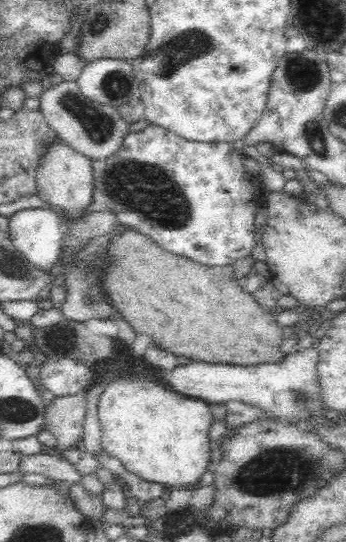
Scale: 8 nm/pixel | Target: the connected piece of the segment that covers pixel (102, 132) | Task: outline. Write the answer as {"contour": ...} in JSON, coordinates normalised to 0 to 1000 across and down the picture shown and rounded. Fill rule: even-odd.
{"contour":[[[179,149],[130,164],[113,179],[113,205],[133,227],[202,275],[263,297],[306,297],[355,275],[373,244],[370,225],[318,190],[277,188],[237,173],[220,149]]]}

